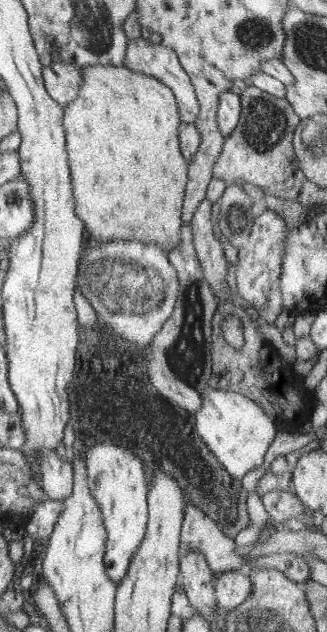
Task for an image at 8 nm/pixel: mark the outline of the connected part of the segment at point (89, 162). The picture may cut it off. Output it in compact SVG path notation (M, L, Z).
M91 65L78 69L81 80L77 96L64 106L63 127L65 130L66 150L72 185L75 185L74 200L76 215L84 220L84 227L87 227L86 236L91 244L106 243L112 240L128 240L129 242L150 243L153 246L168 252L177 246L180 241L179 231L181 226L181 207L186 188L187 163L178 150L178 124L181 122L173 93L156 78L146 74L136 73L127 70L122 66Z

